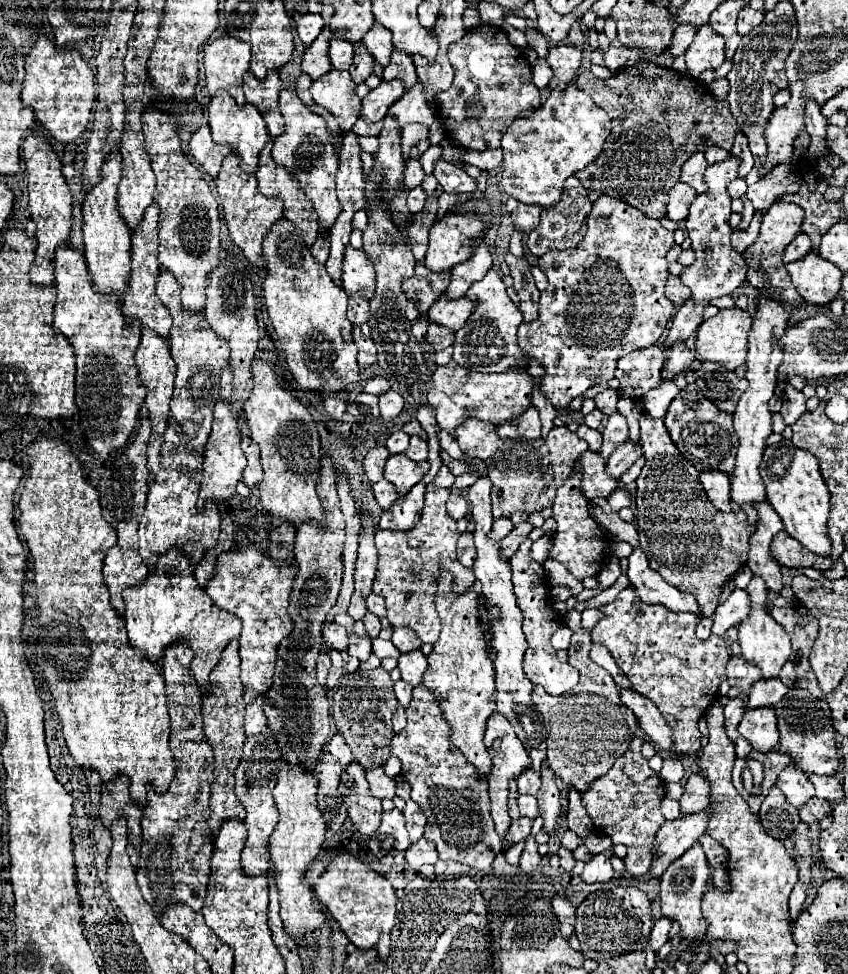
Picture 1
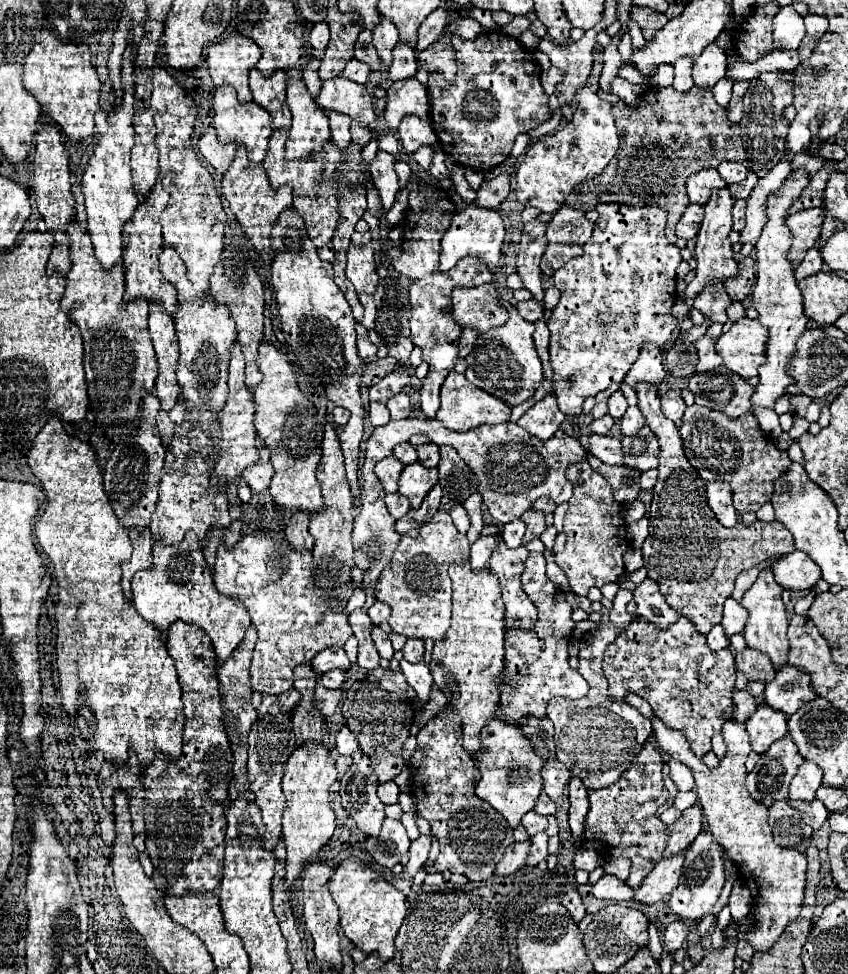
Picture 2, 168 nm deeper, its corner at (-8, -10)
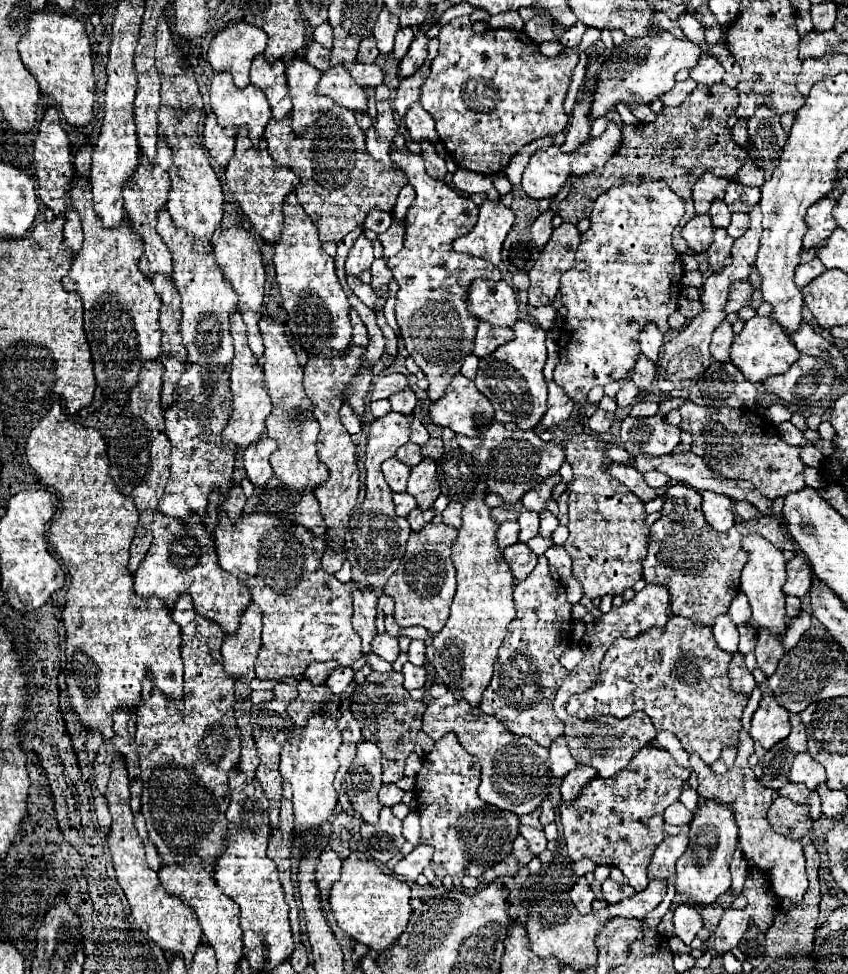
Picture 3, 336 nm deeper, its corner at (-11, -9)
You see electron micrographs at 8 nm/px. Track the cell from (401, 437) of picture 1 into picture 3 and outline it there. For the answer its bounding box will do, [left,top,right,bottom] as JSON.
[397,441,423,467]

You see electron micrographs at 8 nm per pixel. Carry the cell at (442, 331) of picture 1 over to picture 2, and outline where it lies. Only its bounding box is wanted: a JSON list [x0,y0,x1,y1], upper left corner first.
[458,328,478,358]

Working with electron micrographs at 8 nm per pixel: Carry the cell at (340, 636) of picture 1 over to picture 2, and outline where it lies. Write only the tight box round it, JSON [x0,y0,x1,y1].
[312,648,352,674]

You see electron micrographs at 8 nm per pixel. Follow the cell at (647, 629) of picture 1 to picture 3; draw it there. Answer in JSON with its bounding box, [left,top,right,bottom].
[567,615,747,765]

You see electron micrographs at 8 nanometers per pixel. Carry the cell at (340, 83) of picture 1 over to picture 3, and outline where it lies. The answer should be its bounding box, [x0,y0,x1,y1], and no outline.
[317,65,367,111]

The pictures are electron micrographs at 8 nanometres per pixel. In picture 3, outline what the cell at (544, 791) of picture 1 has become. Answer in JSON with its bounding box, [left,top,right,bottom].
[549,737,577,777]

